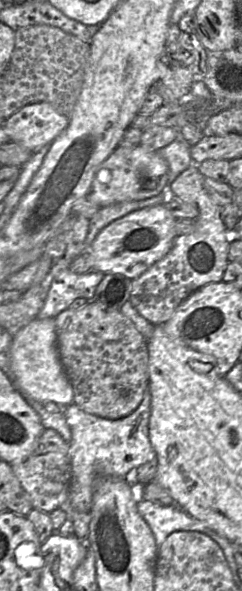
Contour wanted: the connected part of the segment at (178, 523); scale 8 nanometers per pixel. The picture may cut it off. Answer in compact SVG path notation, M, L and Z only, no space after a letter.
M137 494L137 510L151 529L157 547L174 531L196 531L206 535L206 524L177 505L154 504L139 498Z

